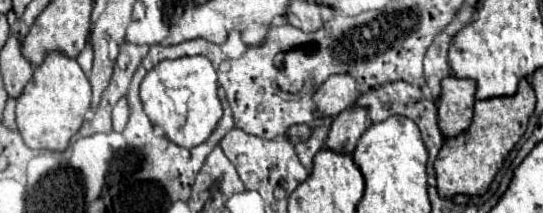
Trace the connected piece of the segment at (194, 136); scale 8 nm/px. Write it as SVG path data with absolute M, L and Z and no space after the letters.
M183 56L159 62L141 82L141 102L149 120L177 146L193 148L205 142L223 116L217 96L217 72L205 56Z

